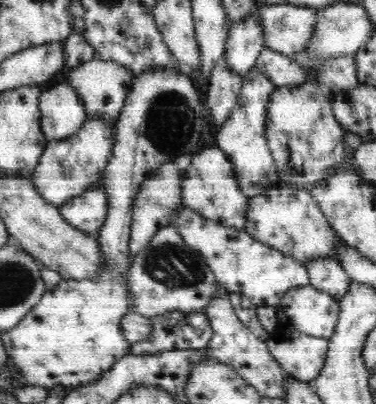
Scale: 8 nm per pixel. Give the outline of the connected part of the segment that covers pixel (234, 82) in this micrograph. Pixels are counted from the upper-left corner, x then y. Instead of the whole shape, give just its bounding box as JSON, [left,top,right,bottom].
[206,54,243,129]

